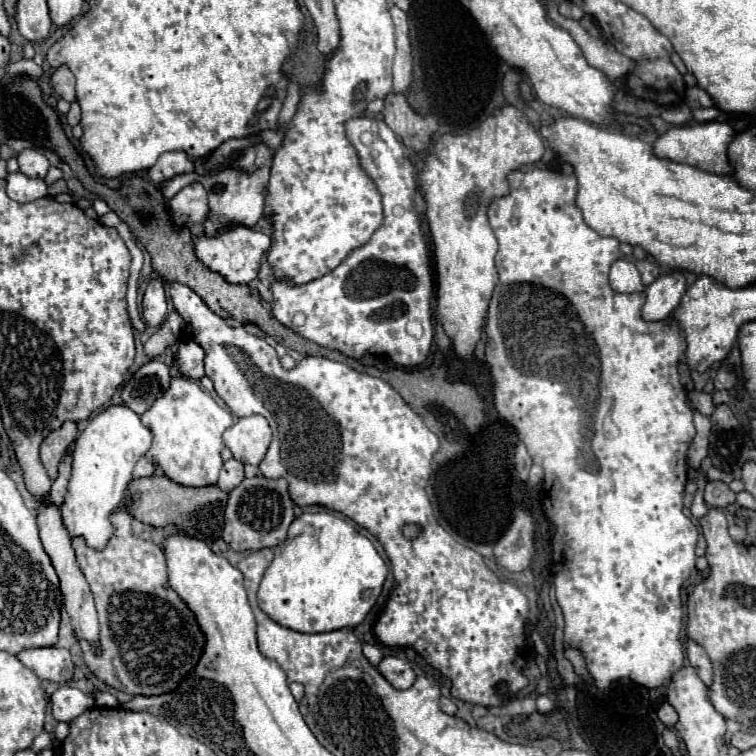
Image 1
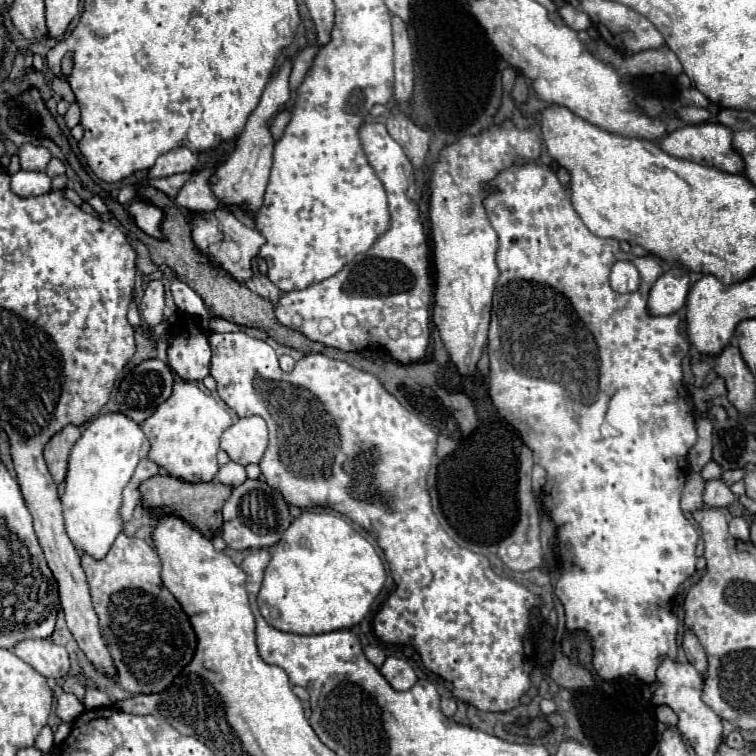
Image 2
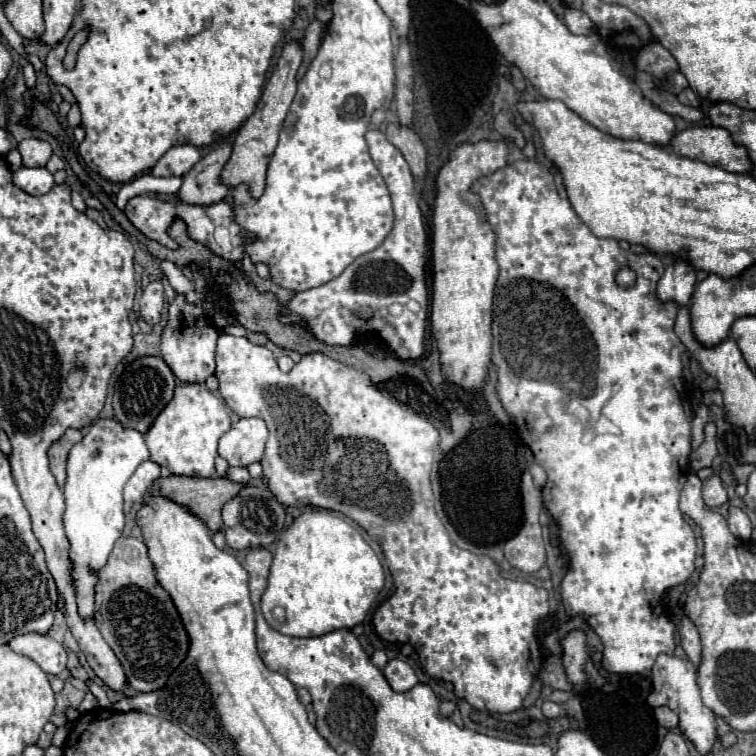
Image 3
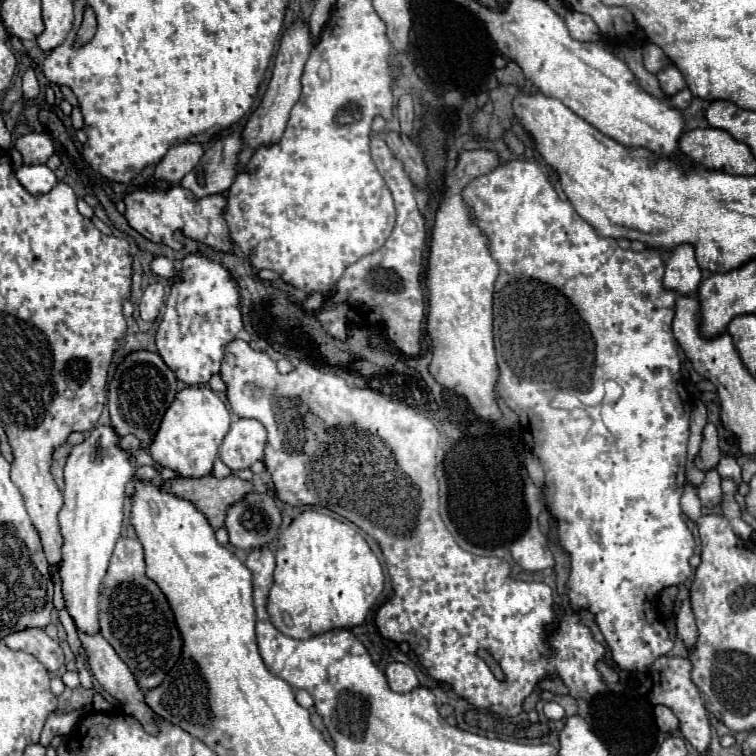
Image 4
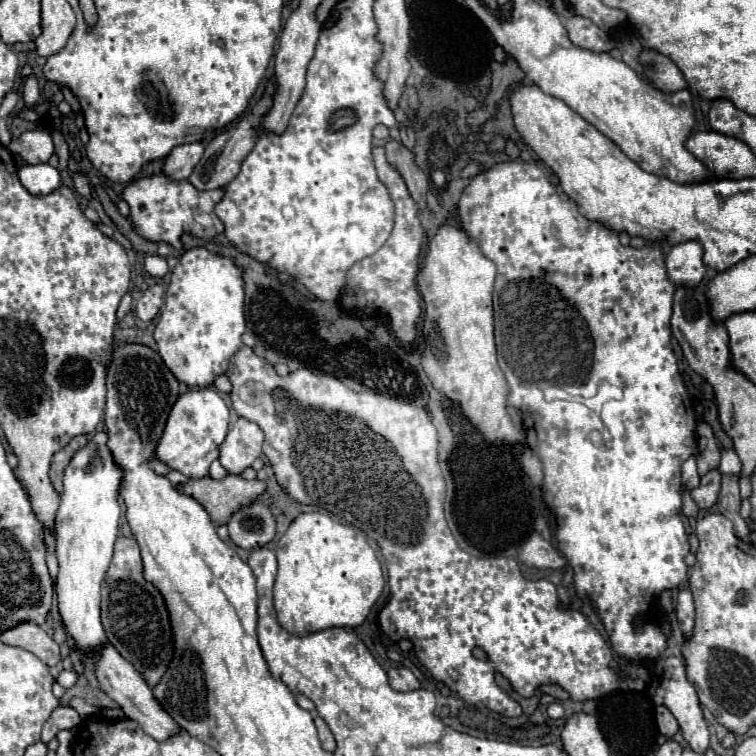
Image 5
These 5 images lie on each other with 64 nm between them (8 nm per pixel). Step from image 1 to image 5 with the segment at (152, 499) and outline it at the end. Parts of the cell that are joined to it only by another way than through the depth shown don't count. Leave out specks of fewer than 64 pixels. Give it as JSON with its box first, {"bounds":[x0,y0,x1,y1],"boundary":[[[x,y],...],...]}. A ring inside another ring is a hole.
{"bounds":[178,474,266,526],"boundary":[[[228,474],[222,480],[212,480],[210,476],[200,480],[188,480],[188,484],[178,486],[180,492],[196,498],[210,514],[214,526],[226,524],[236,510],[250,506],[260,494],[266,492],[266,482],[244,480],[242,476]]]}

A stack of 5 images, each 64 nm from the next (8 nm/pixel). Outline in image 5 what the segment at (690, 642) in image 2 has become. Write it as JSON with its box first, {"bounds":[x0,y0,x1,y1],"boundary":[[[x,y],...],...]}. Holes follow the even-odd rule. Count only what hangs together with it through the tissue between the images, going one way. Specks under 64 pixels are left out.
{"bounds":[676,588,694,636],"boundary":[[[690,588],[680,590],[676,616],[678,616],[678,624],[680,624],[682,632],[684,632],[684,636],[690,636],[690,632],[694,628],[694,600],[692,600]]]}

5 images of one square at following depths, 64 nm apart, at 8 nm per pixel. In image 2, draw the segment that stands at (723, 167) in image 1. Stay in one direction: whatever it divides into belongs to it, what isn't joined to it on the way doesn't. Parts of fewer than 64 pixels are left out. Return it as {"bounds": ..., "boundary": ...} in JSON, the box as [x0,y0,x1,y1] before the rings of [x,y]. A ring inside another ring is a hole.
{"bounds":[662,122,744,174],"boundary":[[[704,122],[704,124],[692,124],[678,128],[670,132],[666,138],[662,138],[662,150],[666,150],[670,156],[692,160],[692,162],[702,162],[708,166],[716,166],[728,174],[742,174],[744,172],[744,160],[740,152],[732,148],[732,132],[730,128],[716,124],[716,122]]]}

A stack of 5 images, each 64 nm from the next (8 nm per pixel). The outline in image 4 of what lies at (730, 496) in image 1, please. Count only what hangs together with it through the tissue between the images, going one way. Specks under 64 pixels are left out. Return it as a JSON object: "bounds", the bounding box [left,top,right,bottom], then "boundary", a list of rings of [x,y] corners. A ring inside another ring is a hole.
{"bounds":[698,470,720,508],"boundary":[[[716,470],[706,472],[704,482],[698,486],[698,498],[702,500],[702,506],[712,508],[720,502],[720,474]]]}

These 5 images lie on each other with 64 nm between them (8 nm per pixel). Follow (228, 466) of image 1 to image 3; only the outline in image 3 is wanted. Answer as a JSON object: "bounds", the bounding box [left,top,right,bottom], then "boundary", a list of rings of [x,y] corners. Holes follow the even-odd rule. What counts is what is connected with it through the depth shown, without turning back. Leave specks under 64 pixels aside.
{"bounds":[226,466,250,484],"boundary":[[[240,466],[240,468],[228,468],[226,478],[234,480],[234,482],[240,482],[240,484],[248,484],[250,474],[248,474],[248,470],[246,470],[246,468],[242,468],[242,466]]]}

